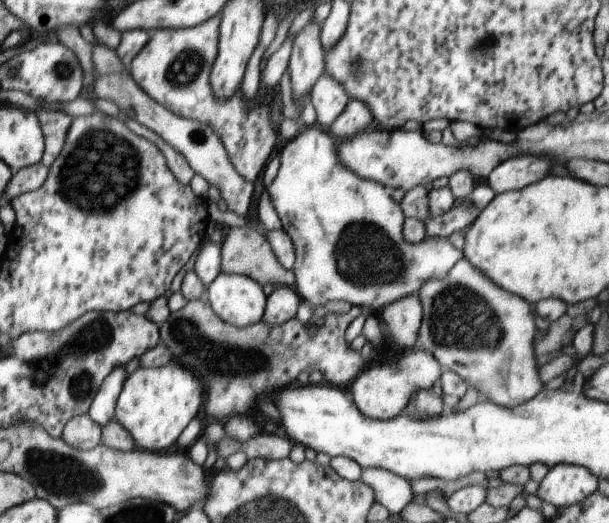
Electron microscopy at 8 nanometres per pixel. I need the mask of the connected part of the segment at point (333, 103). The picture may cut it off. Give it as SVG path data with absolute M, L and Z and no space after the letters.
M324 72L311 87L310 96L317 125L321 127L329 127L350 100L345 87Z

